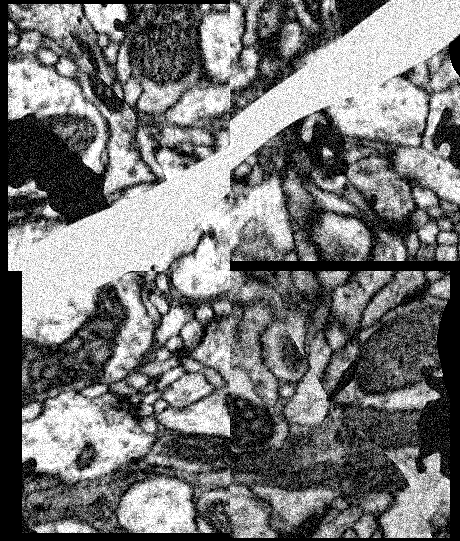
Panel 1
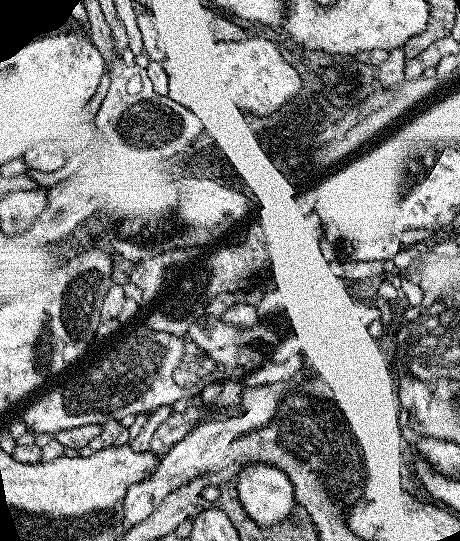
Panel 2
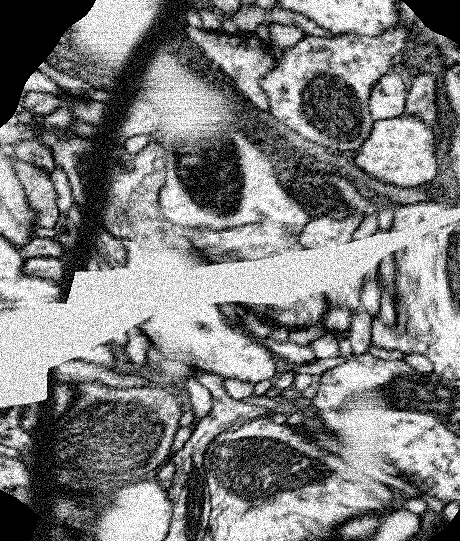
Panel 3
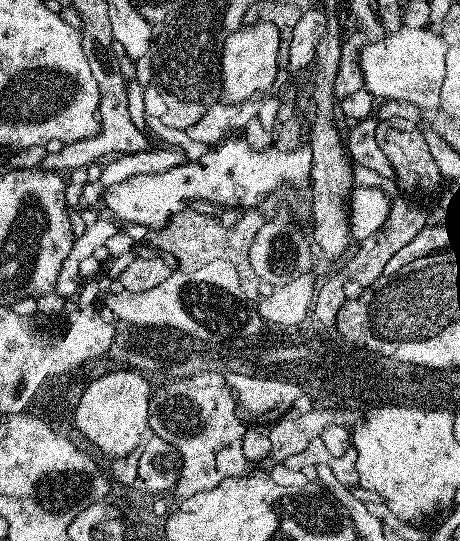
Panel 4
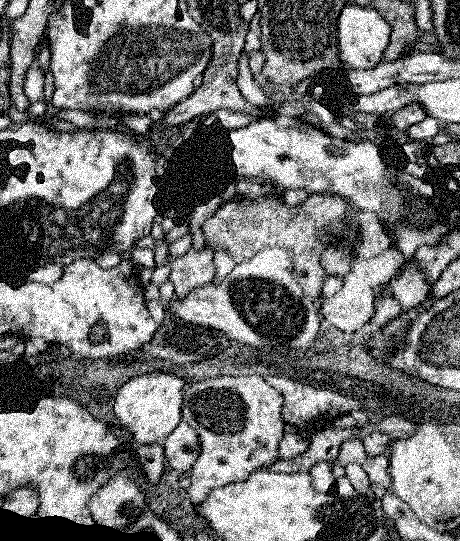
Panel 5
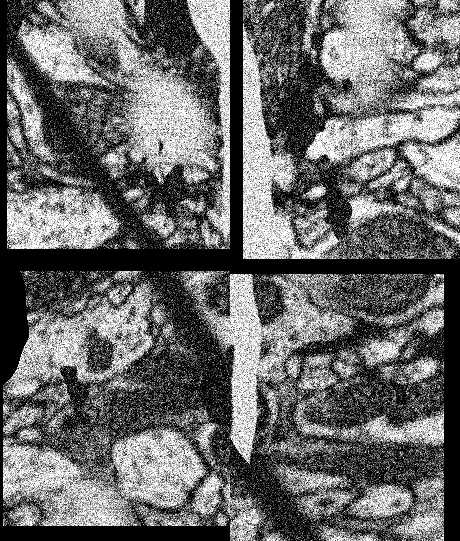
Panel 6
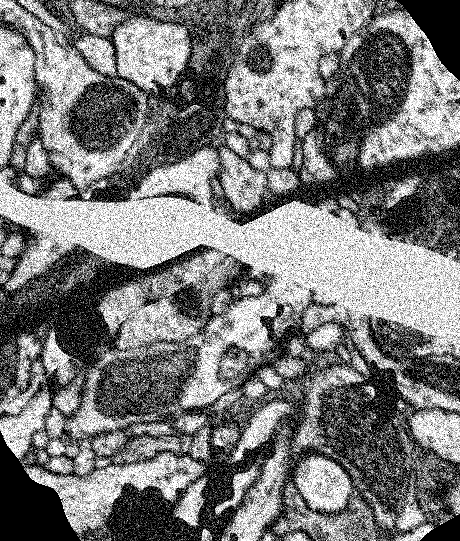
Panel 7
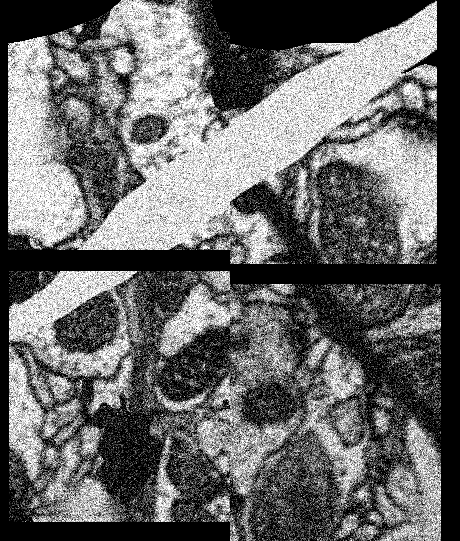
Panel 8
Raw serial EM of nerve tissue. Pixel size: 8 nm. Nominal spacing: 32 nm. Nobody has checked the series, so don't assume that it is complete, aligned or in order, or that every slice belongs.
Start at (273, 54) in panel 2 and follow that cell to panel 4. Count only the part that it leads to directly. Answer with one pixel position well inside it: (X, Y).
(116, 409)

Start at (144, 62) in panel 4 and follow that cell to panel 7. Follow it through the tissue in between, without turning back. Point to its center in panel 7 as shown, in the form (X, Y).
(361, 366)

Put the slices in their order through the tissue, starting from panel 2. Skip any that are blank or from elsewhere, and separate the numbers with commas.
2, 6, 8, 7, 3, 5, 1, 4

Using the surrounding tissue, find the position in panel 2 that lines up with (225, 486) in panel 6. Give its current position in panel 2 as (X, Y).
(151, 87)

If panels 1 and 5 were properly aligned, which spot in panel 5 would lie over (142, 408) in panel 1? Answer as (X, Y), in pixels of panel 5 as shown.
(149, 288)

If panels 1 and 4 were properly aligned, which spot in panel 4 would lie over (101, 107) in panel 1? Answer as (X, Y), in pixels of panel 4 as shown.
(95, 68)

